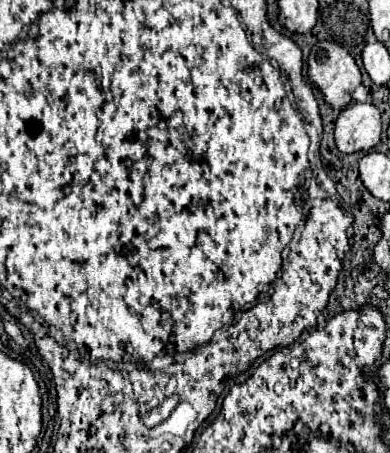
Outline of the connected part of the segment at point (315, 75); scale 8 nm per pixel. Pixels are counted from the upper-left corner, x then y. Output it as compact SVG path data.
M319 41L311 47L307 75L333 109L347 107L355 87L361 85L361 71L355 59L333 41Z

